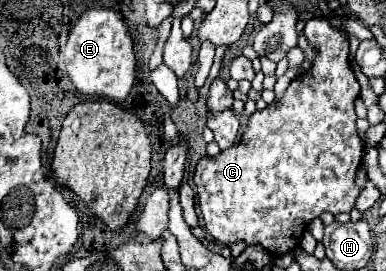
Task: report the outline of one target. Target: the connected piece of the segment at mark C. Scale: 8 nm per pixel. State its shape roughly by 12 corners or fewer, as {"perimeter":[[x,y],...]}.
{"perimeter":[[348,39],[194,169],[204,229],[284,255],[350,213],[364,155]]}

